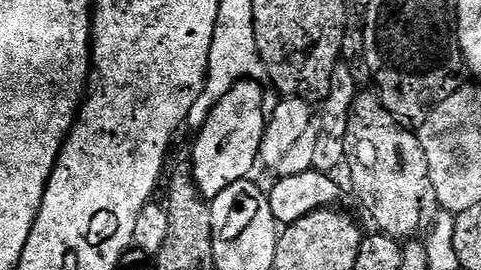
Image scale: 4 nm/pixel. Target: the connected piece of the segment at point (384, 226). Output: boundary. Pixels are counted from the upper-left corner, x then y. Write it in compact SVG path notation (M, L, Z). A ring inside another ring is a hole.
M363 92L358 95L356 102L353 104L351 119L349 120L346 152L346 169L351 169L351 182L355 185L355 190L359 193L359 202L367 209L367 214L376 222L378 229L390 238L400 240L415 240L423 234L435 222L435 217L441 214L441 207L437 200L437 192L433 192L433 180L429 180L429 160L425 160L425 148L419 143L419 135L414 129L408 128L404 123L398 122L397 119L389 113L387 105L383 103L382 97L378 93Z

